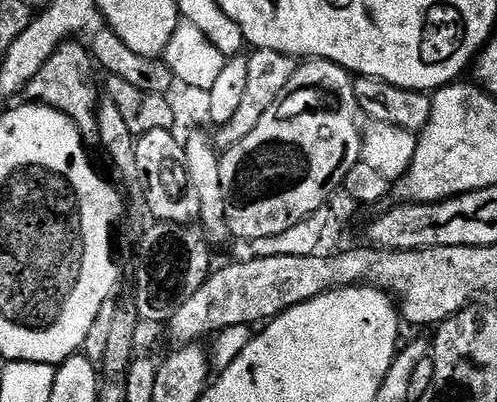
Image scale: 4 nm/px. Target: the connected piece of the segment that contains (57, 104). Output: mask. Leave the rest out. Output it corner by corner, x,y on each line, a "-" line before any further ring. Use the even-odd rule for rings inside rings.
69,39
63,45
59,45
46,59
46,63
34,79
30,79
26,90
29,102
37,105
45,105
62,115
66,115
81,134
90,135
97,132
96,117
102,100
102,89
96,86
97,68
94,66
91,52
79,45
79,40

